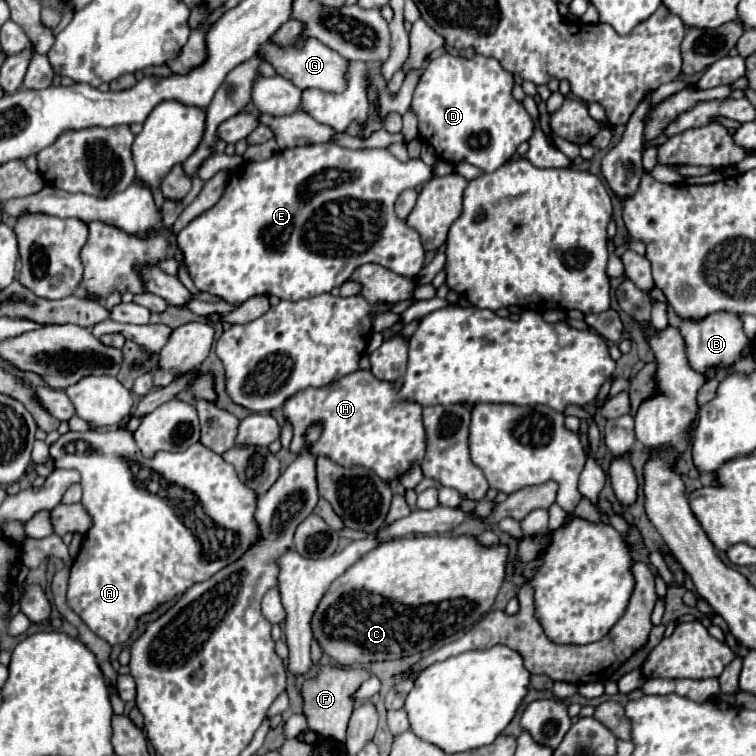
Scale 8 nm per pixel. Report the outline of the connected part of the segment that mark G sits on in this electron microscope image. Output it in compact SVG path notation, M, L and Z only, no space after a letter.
M271 39L267 43L263 43L257 51L257 55L263 61L269 61L275 69L277 75L289 79L291 83L295 83L299 89L309 89L309 87L317 87L321 91L329 91L329 93L339 93L345 87L345 71L347 71L347 59L343 59L339 53L331 51L327 45L319 43L317 39L305 39L301 47L295 45L287 45L281 47L277 43L273 43Z

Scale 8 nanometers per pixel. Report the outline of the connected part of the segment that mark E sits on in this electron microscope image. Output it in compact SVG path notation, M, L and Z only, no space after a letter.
M317 143L317 145L307 145L307 147L283 149L283 151L275 153L273 157L269 157L265 161L241 165L239 167L239 177L237 177L237 169L231 171L223 197L211 209L207 209L199 217L195 217L187 227L183 227L179 231L177 245L183 251L185 265L189 269L189 275L191 275L195 287L199 291L207 291L207 293L219 295L227 303L243 303L243 301L247 301L249 297L255 297L255 295L277 295L279 299L297 301L297 299L329 293L333 287L341 287L351 277L351 273L363 263L377 263L377 265L383 265L383 267L387 267L387 269L391 269L391 271L395 271L399 275L417 277L421 267L423 267L423 261L425 261L425 249L421 245L419 233L415 229L411 229L405 221L395 217L393 203L397 201L397 197L405 189L413 189L417 185L423 185L431 177L433 177L433 165L425 165L421 159L409 159L409 161L403 163L403 161L395 159L387 149L357 149L357 151L349 151L349 149L339 147L337 143Z

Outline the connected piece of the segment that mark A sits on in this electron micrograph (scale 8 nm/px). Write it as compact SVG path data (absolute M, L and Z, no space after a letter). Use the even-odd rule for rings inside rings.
M125 427L85 433L69 431L51 445L51 457L57 467L77 469L81 473L81 505L91 515L91 527L71 567L67 605L97 637L111 645L125 643L143 615L153 613L159 605L185 593L191 585L207 581L239 559L251 543L259 543L261 539L259 525L255 523L255 491L239 481L231 463L223 461L221 455L203 443L195 443L183 453L159 451L153 457L145 457L133 433ZM217 531L231 531L231 539L211 537Z

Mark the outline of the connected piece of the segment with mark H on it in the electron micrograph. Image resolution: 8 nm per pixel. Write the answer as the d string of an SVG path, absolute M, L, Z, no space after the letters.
M359 369L359 371L355 371L347 377L341 377L339 381L335 381L327 387L319 387L319 389L309 387L305 391L295 393L283 405L285 417L291 421L293 431L295 431L289 449L293 453L299 453L305 445L303 433L305 433L307 425L313 423L313 421L323 421L325 431L323 431L321 439L313 445L315 455L327 455L331 461L335 461L343 467L361 465L361 467L373 469L383 481L389 481L393 477L403 475L413 463L423 461L423 455L425 455L425 427L423 427L423 421L421 421L421 407L417 403L399 403L395 399L399 387L401 387L401 383L379 381L371 375L371 371L361 371Z

